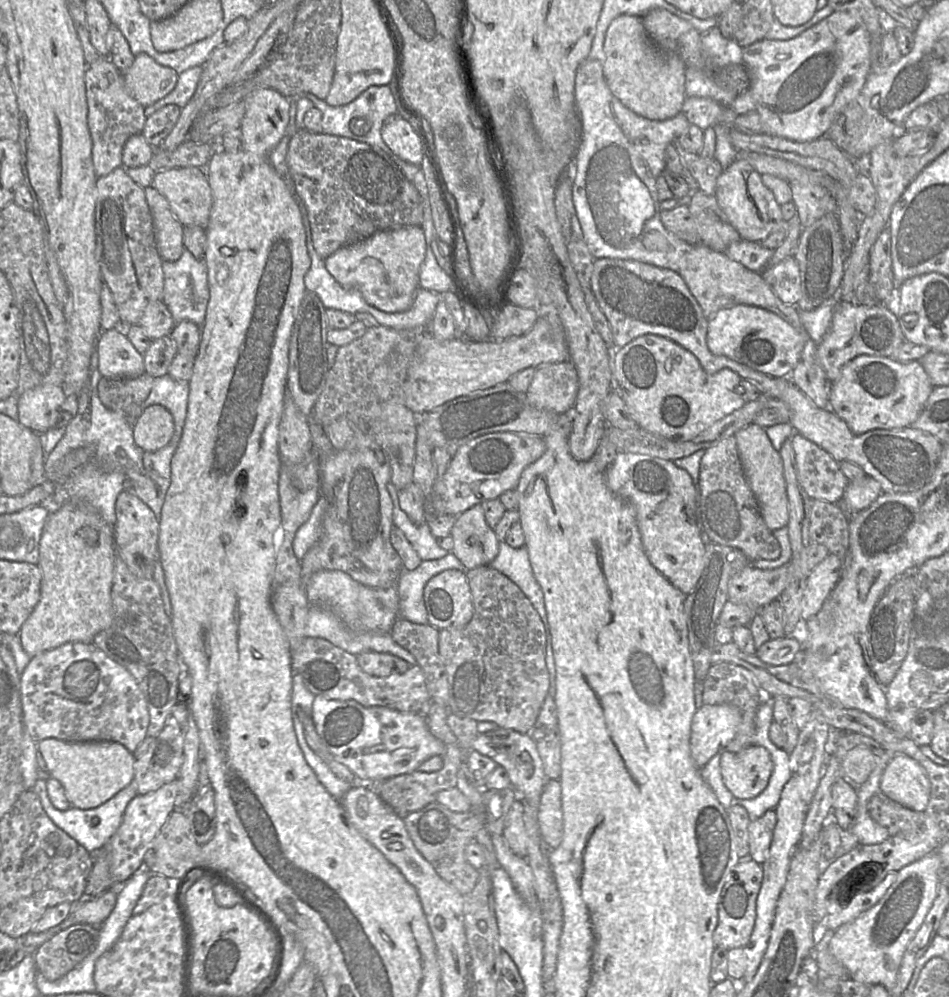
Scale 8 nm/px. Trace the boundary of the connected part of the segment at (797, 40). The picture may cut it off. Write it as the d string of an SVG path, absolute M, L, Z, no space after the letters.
M834 11L827 18L823 19L813 27L807 29L800 35L790 40L768 40L762 39L753 43L742 50L742 64L749 74L749 91L752 94L755 111L759 114L762 124L762 134L780 136L794 141L806 142L826 136L834 118L837 114L852 101L860 99L862 87L871 71L872 46L868 29L863 20L855 14L848 11Z

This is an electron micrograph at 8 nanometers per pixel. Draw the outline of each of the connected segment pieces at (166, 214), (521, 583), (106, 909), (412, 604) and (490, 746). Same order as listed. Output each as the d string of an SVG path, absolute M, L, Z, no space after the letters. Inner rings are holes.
M152 185L147 186L144 191L153 219L158 253L164 261L177 261L184 250L184 226L172 213L167 199Z
M501 541L499 542L498 554L489 566L500 571L521 589L534 609L538 612L544 627L546 628L545 648L547 649L547 662L550 670L551 697L554 700L556 694L556 667L553 656L551 634L547 622L543 592L533 575L528 550L525 546L513 548L505 541Z
M108 889L94 898L85 898L84 900L79 900L79 902L72 902L73 910L69 916L57 926L46 931L57 934L77 924L99 926L112 912L116 900L117 891L115 889Z
M451 552L440 559L422 561L414 570L403 571L397 581L399 617L415 624L428 624L423 597L425 585L432 577L449 569L467 572Z
M496 728L486 733L478 733L470 744L471 749L490 757L498 766L506 769L511 786L518 794L522 803L539 806L542 790L547 783L542 760L539 756L536 741L530 734L515 730Z

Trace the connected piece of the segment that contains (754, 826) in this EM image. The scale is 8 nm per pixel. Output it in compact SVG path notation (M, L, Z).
M767 810L758 819L749 821L749 857L760 865L765 860L775 824L776 813L774 810Z

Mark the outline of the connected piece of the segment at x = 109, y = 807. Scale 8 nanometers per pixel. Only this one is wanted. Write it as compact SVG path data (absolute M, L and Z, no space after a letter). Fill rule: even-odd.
M38 779L32 790L39 796L43 809L54 824L76 840L91 854L96 854L100 851L115 834L122 823L127 805L138 795L137 786L133 780L128 786L98 807L79 809L71 806L65 811L60 811L53 806L49 799L46 780Z

